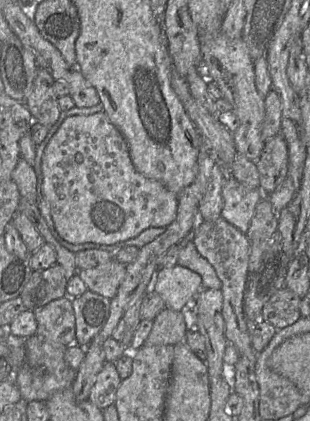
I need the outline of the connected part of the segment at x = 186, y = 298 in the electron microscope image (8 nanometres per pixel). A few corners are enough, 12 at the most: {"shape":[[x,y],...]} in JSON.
{"shape":[[176,264],[152,288],[174,311],[193,310],[201,276]]}

